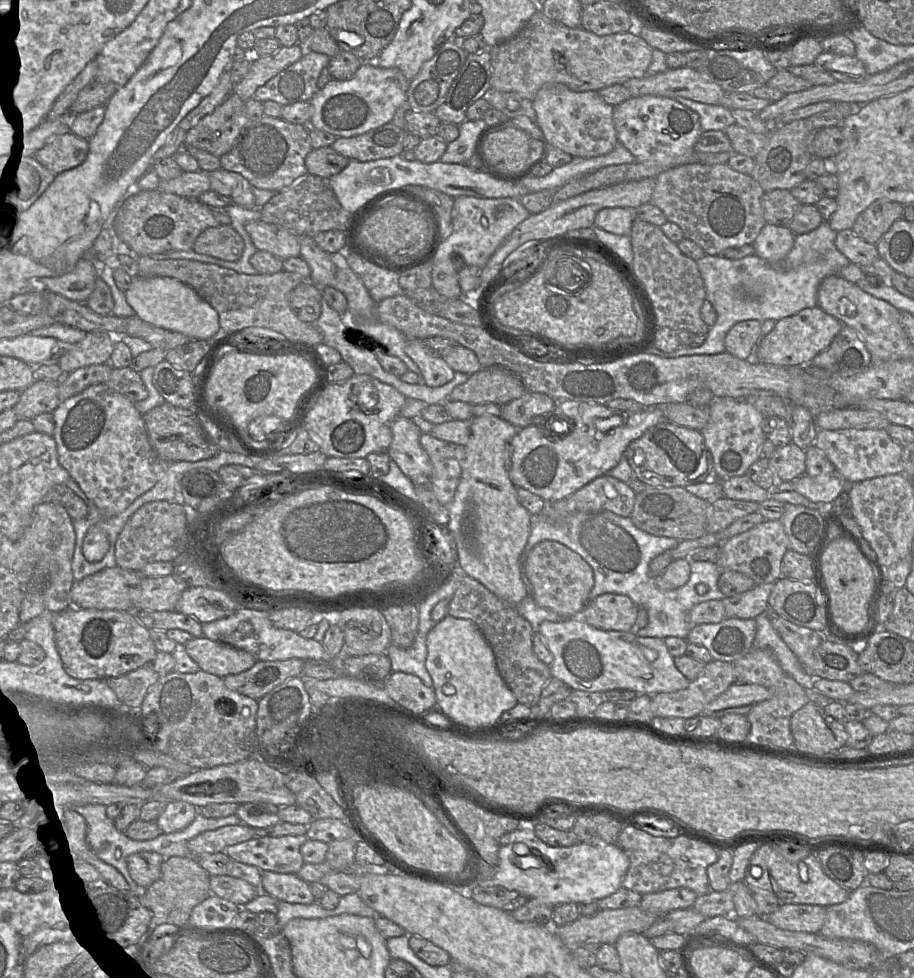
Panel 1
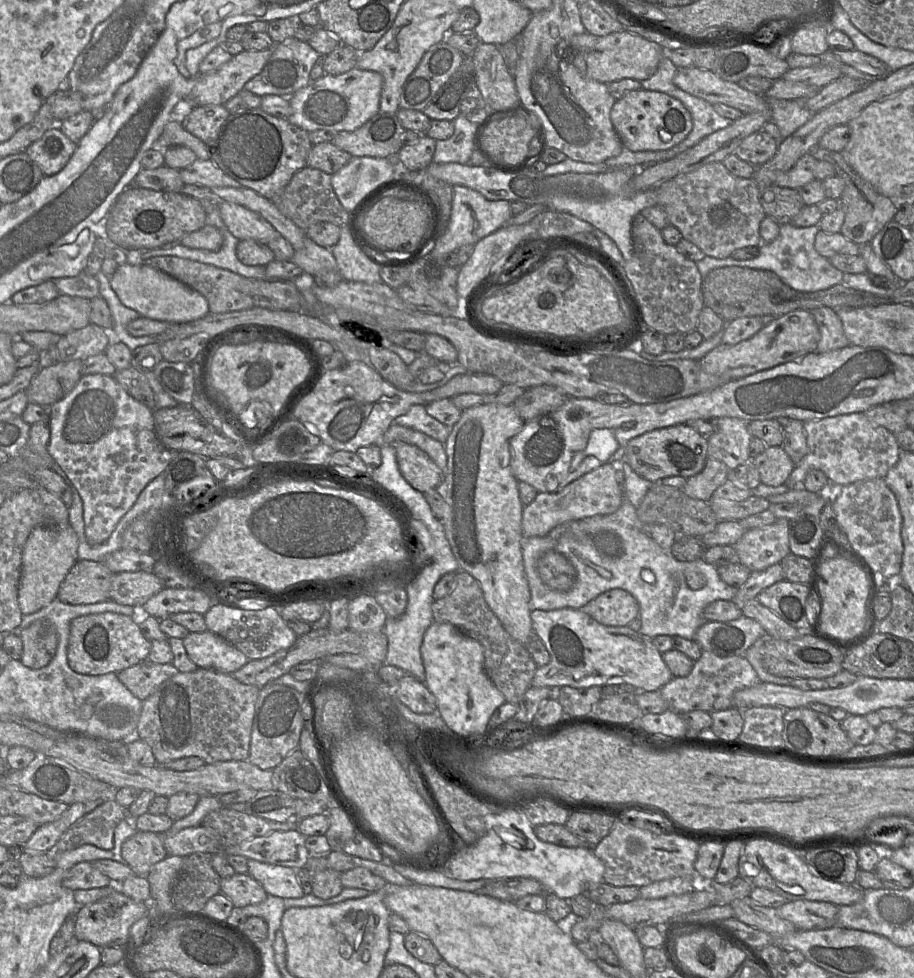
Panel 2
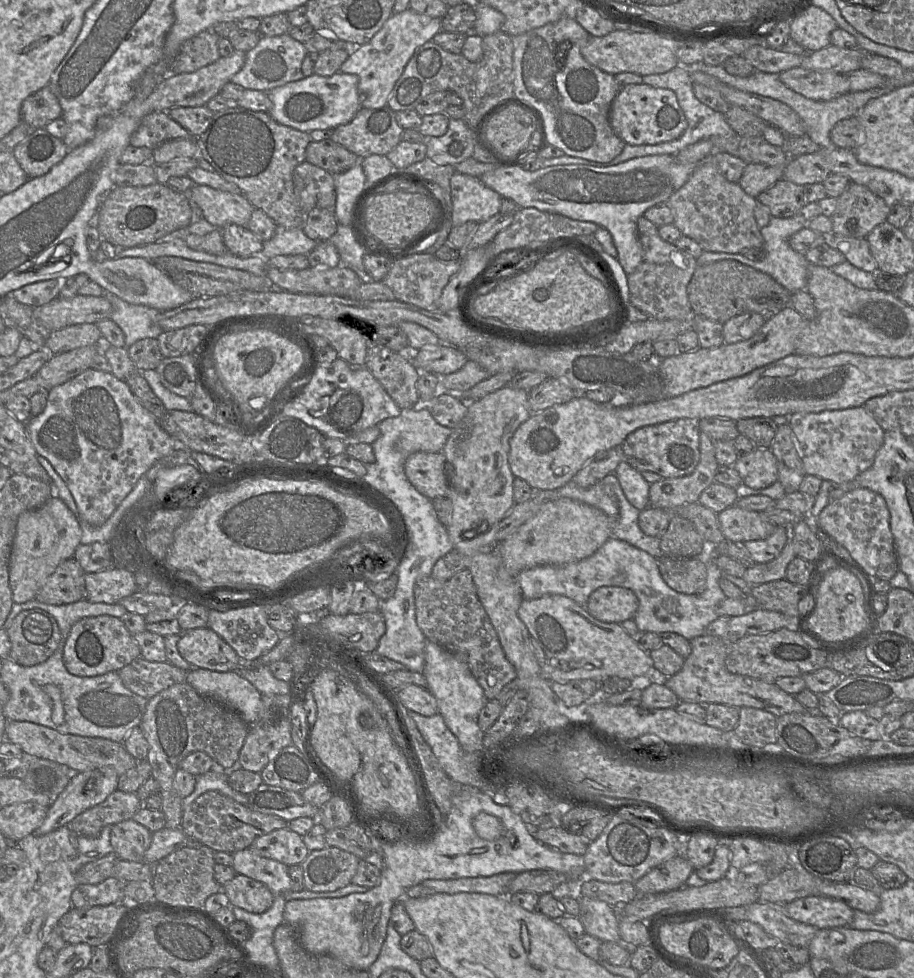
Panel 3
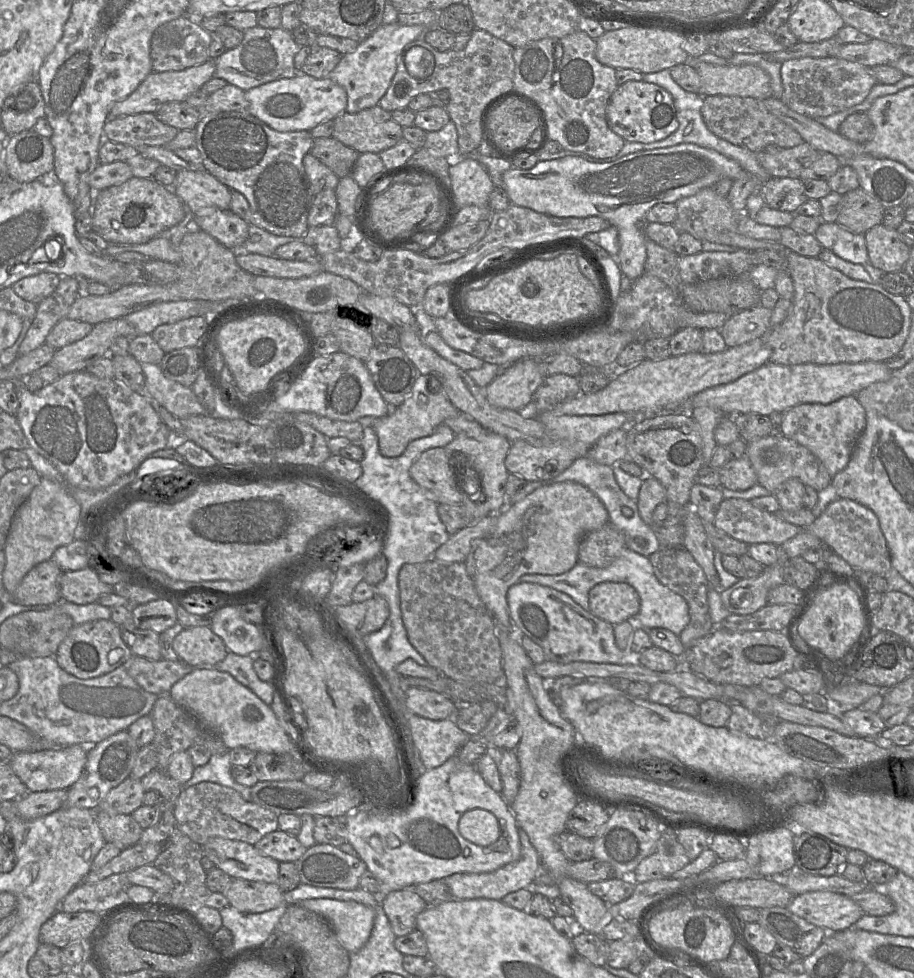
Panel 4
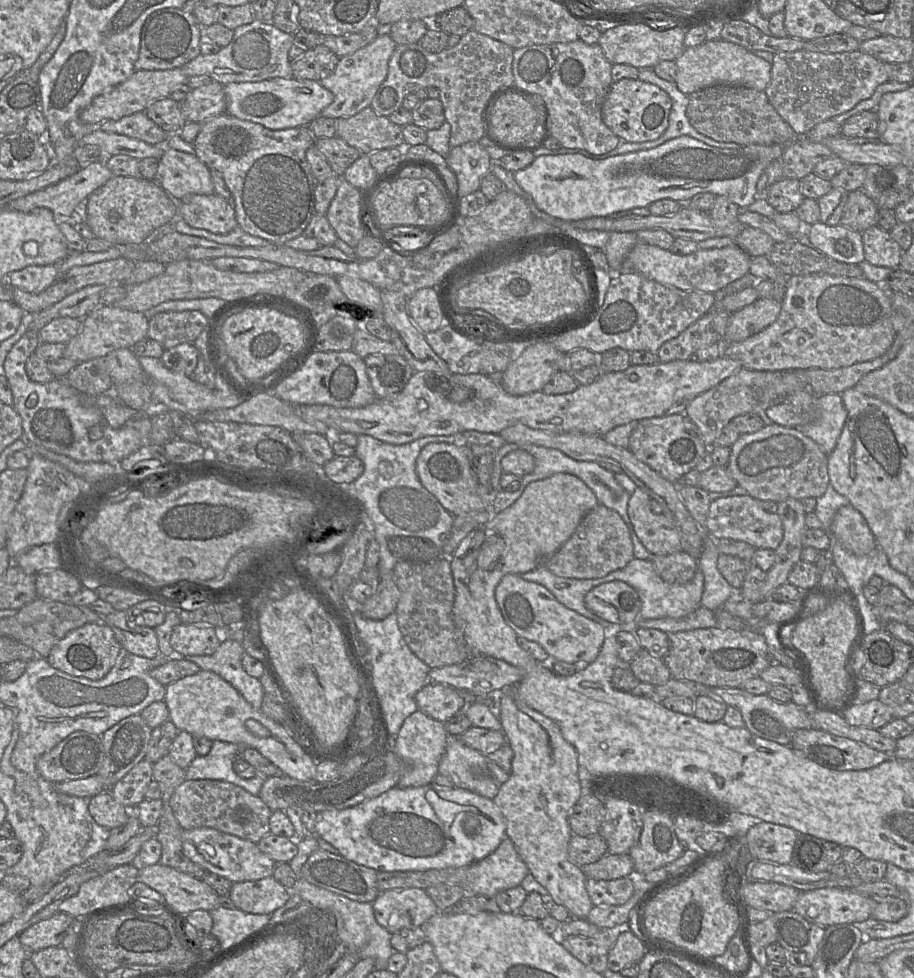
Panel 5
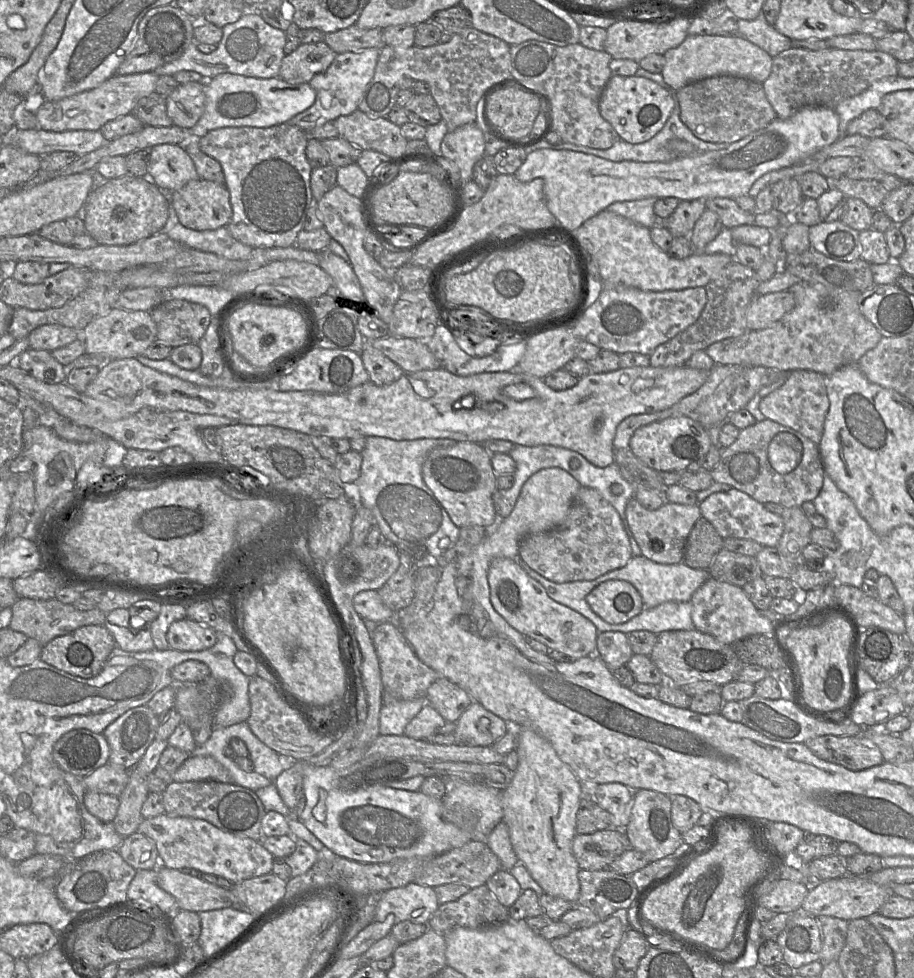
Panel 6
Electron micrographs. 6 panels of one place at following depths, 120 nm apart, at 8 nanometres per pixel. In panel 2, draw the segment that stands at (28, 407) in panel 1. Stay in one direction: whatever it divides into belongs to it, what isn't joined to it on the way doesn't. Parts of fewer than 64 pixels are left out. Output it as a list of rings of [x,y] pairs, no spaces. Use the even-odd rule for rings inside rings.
[[[82,360],[57,362],[41,369],[26,390],[29,403],[50,407],[67,396],[82,377]]]

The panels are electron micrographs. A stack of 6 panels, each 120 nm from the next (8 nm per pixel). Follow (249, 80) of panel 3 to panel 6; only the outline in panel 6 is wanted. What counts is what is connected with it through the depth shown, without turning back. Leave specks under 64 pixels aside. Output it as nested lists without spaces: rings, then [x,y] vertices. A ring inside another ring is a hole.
[[[249,10],[239,20],[222,27],[223,36],[215,51],[204,54],[192,42],[176,60],[156,68],[157,75],[171,75],[179,71],[195,71],[210,80],[223,73],[238,74],[256,78],[276,78],[279,76],[282,59],[286,55],[284,46],[286,32],[267,24],[254,10]]]

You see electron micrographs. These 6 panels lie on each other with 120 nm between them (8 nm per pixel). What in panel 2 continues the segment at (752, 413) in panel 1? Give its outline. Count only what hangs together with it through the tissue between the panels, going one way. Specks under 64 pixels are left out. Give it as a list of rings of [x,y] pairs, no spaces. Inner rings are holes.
[[[721,417],[718,419],[718,429],[707,437],[708,457],[723,462],[729,470],[734,469],[751,460],[751,438],[746,421]]]

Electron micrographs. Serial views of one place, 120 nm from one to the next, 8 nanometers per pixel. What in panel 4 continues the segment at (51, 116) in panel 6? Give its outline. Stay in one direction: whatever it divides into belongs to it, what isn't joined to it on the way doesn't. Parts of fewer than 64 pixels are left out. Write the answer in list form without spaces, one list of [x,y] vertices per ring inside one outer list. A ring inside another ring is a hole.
[[[212,59],[181,71],[153,71],[128,97],[113,104],[110,109],[110,117],[121,117],[144,112],[155,113],[166,103],[186,101],[192,93],[199,90],[204,83],[214,77],[215,71],[216,65]]]

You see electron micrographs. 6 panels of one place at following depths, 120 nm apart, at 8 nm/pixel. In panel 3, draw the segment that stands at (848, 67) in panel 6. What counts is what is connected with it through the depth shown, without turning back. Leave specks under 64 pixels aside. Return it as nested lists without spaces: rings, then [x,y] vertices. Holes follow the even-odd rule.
[[[800,67],[779,73],[780,80],[794,92],[815,101],[830,101],[848,92],[846,75]]]

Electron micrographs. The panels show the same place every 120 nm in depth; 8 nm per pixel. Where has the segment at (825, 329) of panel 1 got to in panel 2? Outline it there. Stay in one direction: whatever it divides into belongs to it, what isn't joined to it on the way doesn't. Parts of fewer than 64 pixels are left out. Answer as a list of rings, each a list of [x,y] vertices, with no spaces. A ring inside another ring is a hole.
[[[794,310],[774,318],[747,340],[735,345],[722,342],[701,358],[700,364],[706,373],[731,381],[799,359],[816,351],[819,341],[820,332],[811,311]]]

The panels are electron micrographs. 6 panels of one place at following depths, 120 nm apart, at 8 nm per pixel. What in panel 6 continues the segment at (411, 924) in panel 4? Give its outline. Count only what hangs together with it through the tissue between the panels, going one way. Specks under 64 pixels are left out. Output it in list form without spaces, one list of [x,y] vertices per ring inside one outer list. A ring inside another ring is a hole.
[[[409,883],[406,886],[390,889],[381,893],[375,907],[374,921],[382,922],[389,914],[393,914],[396,918],[396,923],[411,921],[414,923],[427,924],[438,907],[439,902],[434,888],[418,885],[416,883]]]

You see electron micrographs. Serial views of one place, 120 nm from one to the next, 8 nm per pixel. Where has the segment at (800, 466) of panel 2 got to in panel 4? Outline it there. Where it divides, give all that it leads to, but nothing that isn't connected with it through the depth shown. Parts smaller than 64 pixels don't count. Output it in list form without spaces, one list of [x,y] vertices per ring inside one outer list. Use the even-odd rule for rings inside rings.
[[[850,395],[829,404],[804,403],[789,408],[783,413],[778,429],[785,437],[810,450],[833,477],[848,465],[865,427],[865,409],[855,396]]]

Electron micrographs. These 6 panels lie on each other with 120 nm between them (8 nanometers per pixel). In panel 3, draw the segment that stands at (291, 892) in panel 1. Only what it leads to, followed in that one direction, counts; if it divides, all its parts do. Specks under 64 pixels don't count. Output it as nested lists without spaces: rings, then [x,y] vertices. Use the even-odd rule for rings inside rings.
[[[249,848],[232,853],[232,857],[232,868],[237,874],[263,883],[274,895],[291,890],[292,880],[285,864],[261,857]]]

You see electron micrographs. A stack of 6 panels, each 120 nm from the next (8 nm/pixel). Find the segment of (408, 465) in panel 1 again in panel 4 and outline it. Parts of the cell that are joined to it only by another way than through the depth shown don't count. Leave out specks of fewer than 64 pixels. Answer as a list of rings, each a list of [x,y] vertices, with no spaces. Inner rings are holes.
[[[444,447],[424,451],[412,464],[412,479],[430,493],[438,504],[462,504],[455,482],[455,464],[450,466]]]

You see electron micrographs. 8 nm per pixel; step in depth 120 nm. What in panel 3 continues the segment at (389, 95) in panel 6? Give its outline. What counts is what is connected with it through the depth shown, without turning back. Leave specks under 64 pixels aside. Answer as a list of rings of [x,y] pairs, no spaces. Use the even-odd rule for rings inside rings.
[[[497,31],[483,38],[483,57],[471,62],[465,56],[444,50],[432,40],[419,46],[388,99],[387,105],[395,111],[414,109],[428,95],[442,91],[455,91],[463,100],[464,121],[471,128],[484,112],[514,97],[514,60],[512,36]]]

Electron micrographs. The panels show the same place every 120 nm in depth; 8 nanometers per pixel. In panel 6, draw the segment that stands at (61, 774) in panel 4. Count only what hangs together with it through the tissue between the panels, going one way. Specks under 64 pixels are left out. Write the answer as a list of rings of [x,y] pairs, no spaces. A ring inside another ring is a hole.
[[[76,729],[55,742],[52,756],[62,770],[84,778],[108,763],[110,746],[103,733]]]

